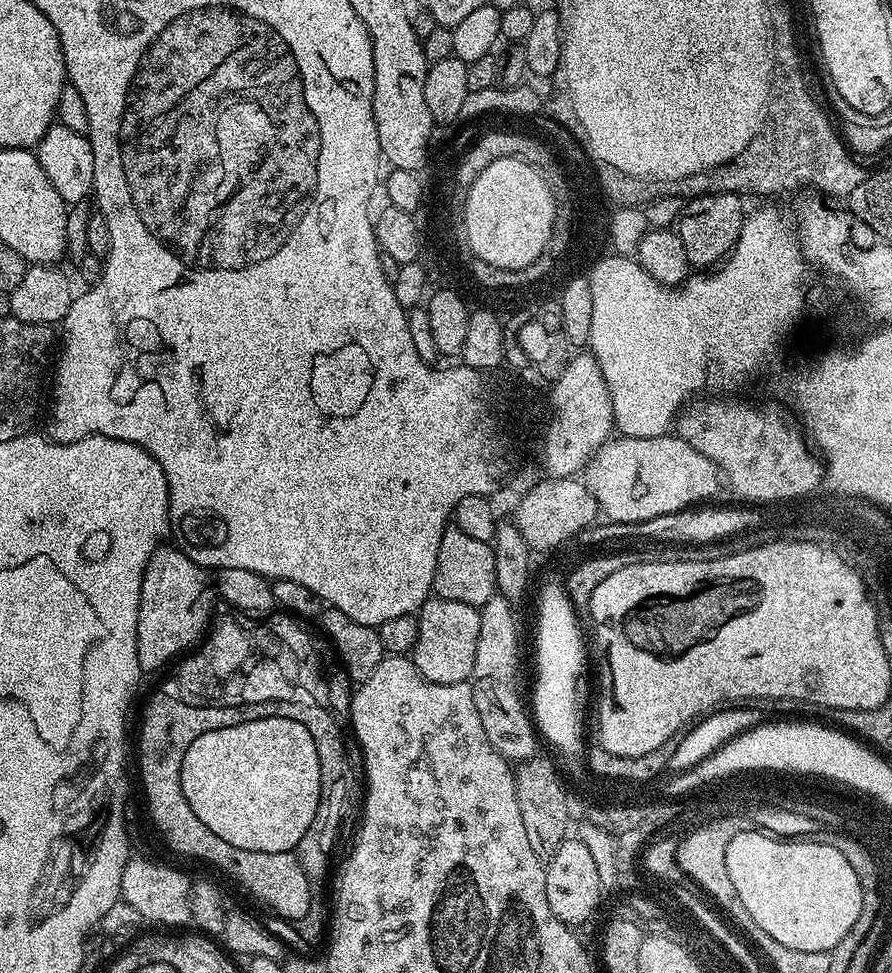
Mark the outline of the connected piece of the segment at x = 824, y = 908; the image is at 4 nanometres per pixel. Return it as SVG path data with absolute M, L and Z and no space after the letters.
M742 830L734 838L730 838L730 846L726 846L726 870L730 870L730 882L734 882L734 890L738 890L738 898L742 898L742 906L746 906L750 918L758 922L774 942L782 942L782 946L790 946L790 950L810 950L811 952L831 952L846 934L850 934L850 926L858 920L858 914L862 914L862 886L858 874L854 874L854 866L850 866L848 856L841 849L834 846L826 846L818 842L802 842L798 840L777 838L775 835L765 834L760 830Z

